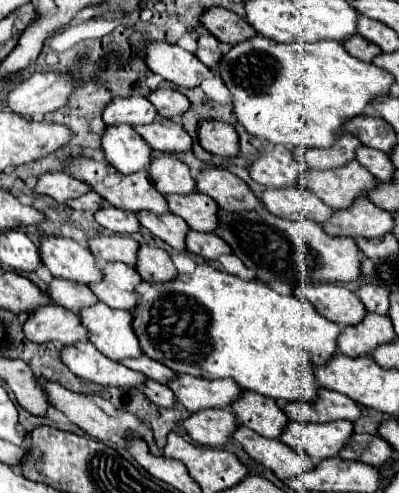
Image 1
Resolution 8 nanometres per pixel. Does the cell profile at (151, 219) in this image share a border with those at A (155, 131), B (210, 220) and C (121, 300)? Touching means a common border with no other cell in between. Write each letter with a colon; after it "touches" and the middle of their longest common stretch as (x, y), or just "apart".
A: apart
B: touches (180, 218)
C: apart

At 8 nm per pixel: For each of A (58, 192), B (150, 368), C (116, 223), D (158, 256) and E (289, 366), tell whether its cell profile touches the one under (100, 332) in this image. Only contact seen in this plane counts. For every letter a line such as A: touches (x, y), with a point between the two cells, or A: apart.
A: apart
B: touches (131, 358)
C: apart
D: apart
E: touches (135, 334)

